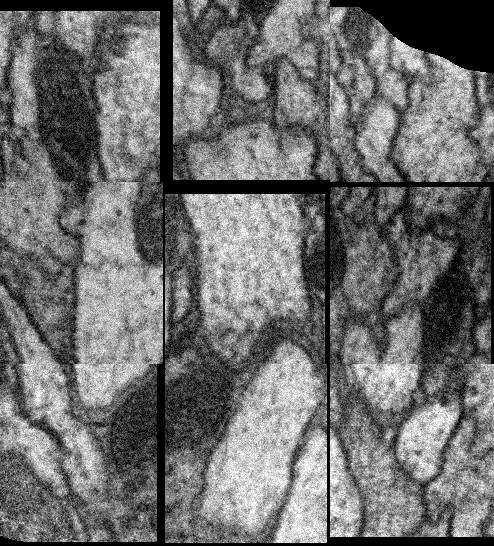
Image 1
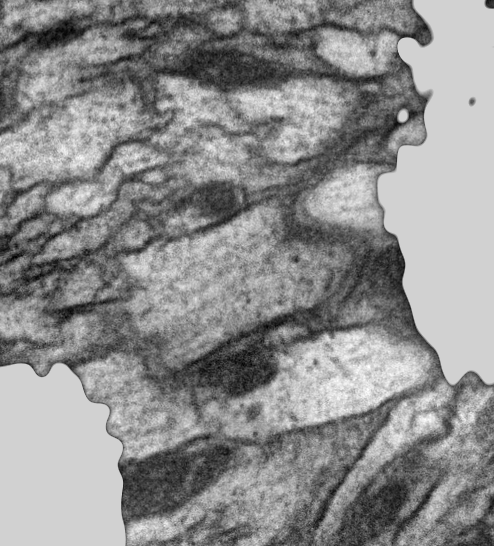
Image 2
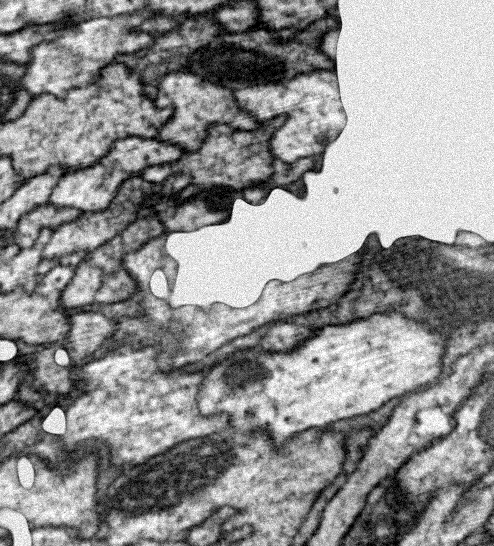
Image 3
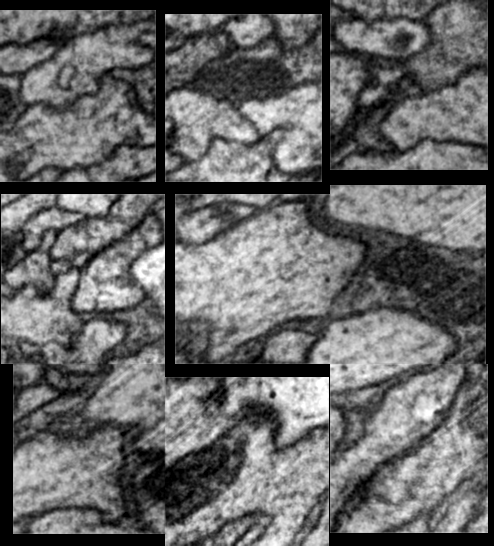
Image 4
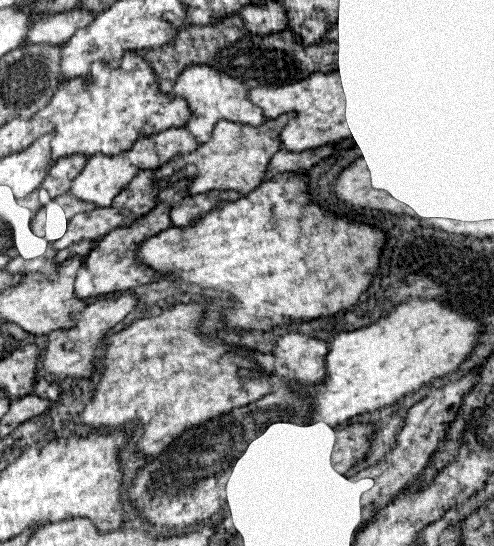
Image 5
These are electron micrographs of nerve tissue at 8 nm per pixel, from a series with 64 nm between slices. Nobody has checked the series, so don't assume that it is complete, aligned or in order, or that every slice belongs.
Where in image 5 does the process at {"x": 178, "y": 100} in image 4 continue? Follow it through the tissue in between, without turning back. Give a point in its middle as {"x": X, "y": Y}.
{"x": 213, "y": 97}

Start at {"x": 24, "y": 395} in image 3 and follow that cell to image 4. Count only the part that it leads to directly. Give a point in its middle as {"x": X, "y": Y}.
{"x": 54, "y": 377}

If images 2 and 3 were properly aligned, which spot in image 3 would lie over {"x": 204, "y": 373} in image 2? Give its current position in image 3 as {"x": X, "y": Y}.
{"x": 199, "y": 375}

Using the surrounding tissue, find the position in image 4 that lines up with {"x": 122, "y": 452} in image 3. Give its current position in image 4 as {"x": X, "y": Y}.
{"x": 137, "y": 442}

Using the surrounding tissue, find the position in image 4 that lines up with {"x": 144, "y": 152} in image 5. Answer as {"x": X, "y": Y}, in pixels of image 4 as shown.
{"x": 131, "y": 162}

